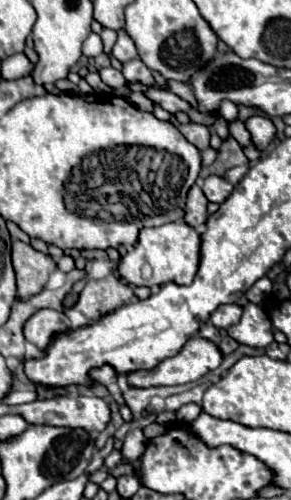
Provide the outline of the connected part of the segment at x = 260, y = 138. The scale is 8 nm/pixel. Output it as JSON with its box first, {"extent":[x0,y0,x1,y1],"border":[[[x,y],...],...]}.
{"extent":[245,115,275,149],"border":[[[263,115],[251,117],[251,119],[245,123],[245,127],[249,129],[249,133],[251,133],[257,149],[265,149],[265,147],[273,141],[273,137],[275,137],[275,127],[273,127],[273,123],[271,123],[267,117],[263,117]]]}

